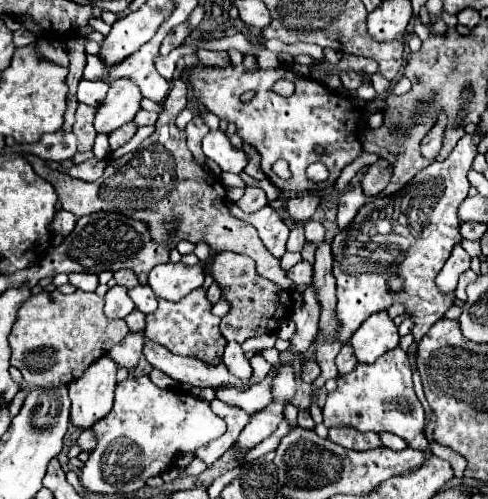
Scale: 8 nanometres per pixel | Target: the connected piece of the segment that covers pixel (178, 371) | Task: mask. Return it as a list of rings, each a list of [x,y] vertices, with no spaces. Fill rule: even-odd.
[[[146,338],[144,356],[154,368],[162,370],[176,382],[184,382],[184,384],[200,386],[200,388],[204,388],[204,386],[218,388],[222,384],[232,384],[238,388],[248,386],[248,380],[236,380],[236,376],[232,376],[228,372],[228,368],[224,368],[222,362],[204,364],[204,360],[196,360],[190,356],[176,356],[170,350],[166,350],[164,346],[150,342],[148,338]]]

